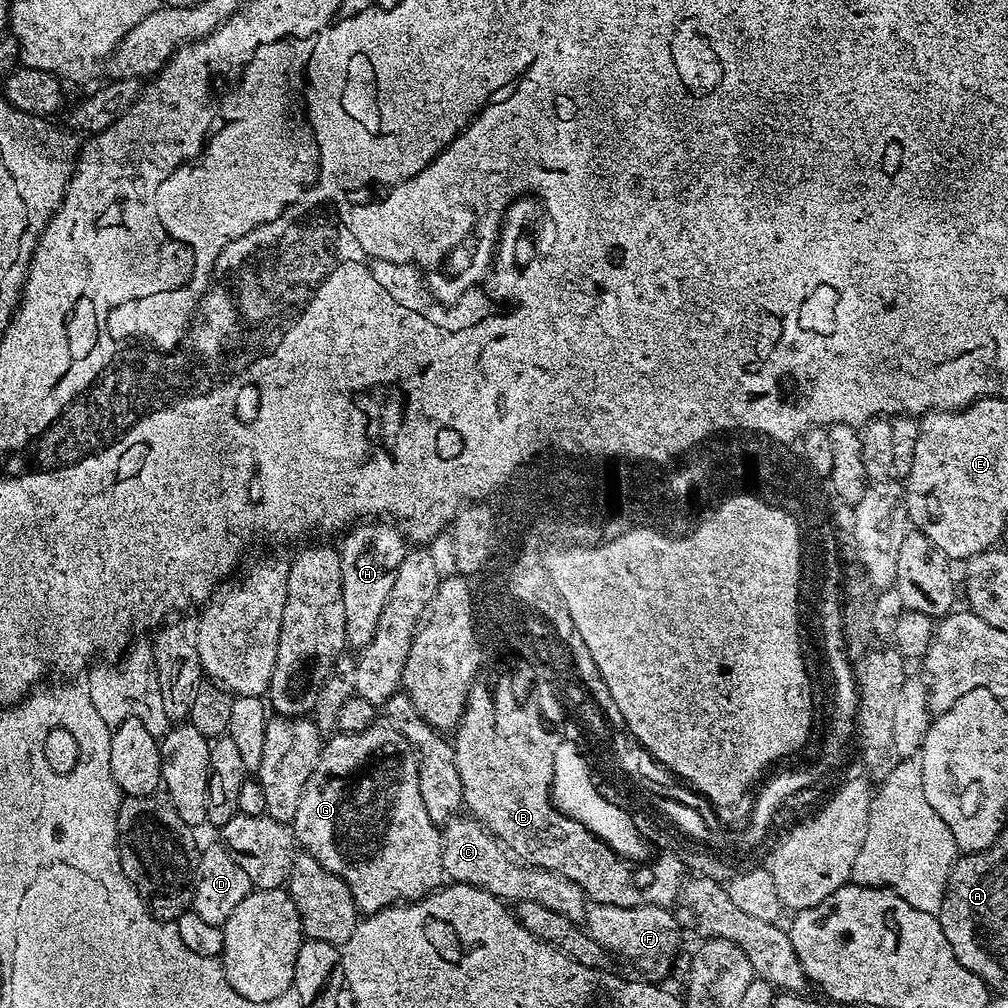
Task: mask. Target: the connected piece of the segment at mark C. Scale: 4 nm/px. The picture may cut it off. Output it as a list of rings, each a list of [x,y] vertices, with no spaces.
[[[453,818],[443,825],[442,866],[444,875],[449,881],[458,884],[469,884],[488,891],[492,896],[500,892],[498,899],[508,902],[511,896],[532,896],[542,906],[554,910],[554,914],[562,914],[566,918],[583,921],[586,911],[586,897],[581,888],[574,882],[562,878],[556,872],[547,872],[544,868],[533,868],[523,862],[517,862],[506,851],[496,837],[484,829],[483,824],[475,818],[460,820]]]

